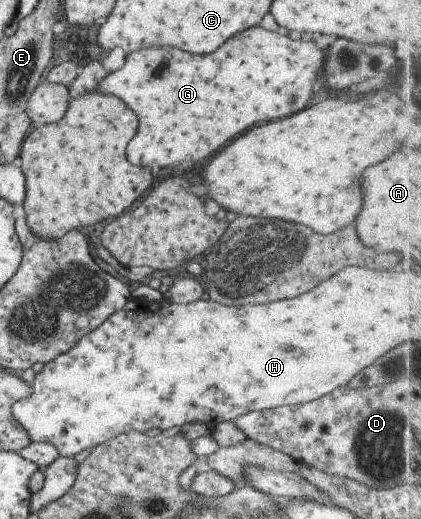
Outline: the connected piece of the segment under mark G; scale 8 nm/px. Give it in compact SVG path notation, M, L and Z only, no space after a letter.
M250 27L236 37L230 37L216 51L208 55L188 55L178 49L162 49L150 51L150 55L142 53L148 61L140 71L140 51L134 51L126 57L122 69L106 73L97 85L100 93L118 95L126 105L136 113L138 129L134 137L126 145L126 159L132 165L174 165L174 163L198 163L218 151L224 143L250 129L256 123L280 119L292 115L308 105L312 93L312 81L316 79L324 55L314 47L314 43L306 43L302 39L288 39L276 31L264 31L260 27Z

